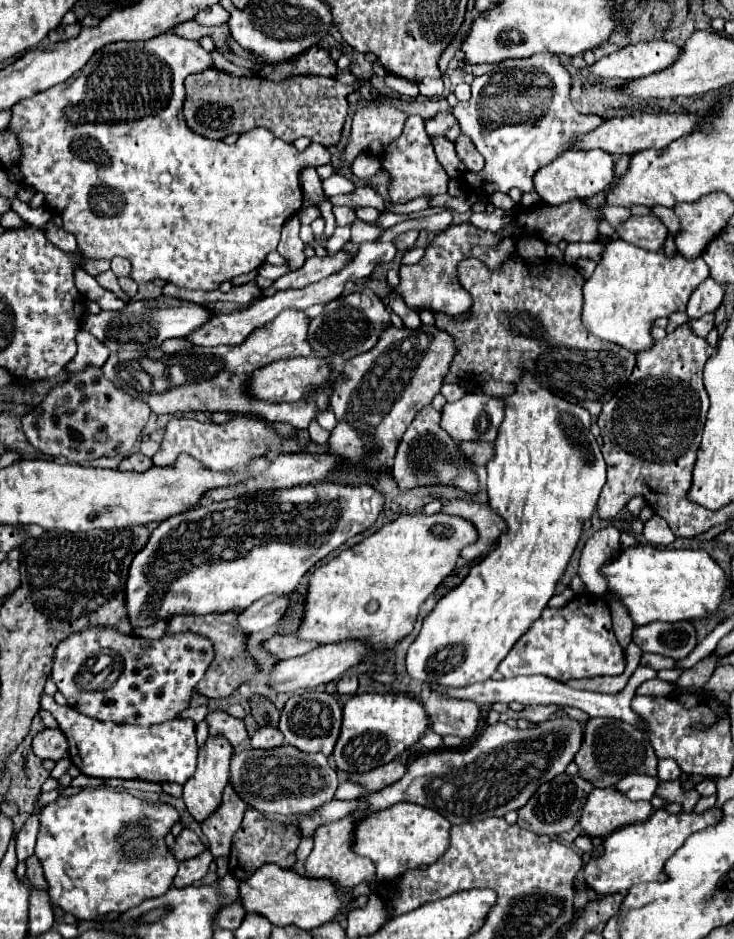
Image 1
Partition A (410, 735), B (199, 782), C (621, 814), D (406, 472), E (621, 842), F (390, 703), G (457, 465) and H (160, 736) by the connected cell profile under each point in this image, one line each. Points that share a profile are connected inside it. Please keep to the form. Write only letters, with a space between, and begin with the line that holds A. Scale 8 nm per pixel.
A F
B
C
D G
E
H

